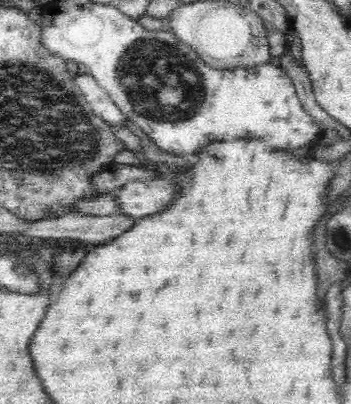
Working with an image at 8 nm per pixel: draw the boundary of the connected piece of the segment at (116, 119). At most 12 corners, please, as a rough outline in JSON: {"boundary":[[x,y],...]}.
{"boundary":[[91,74],[75,83],[93,113],[110,126],[125,127],[127,117]]}

